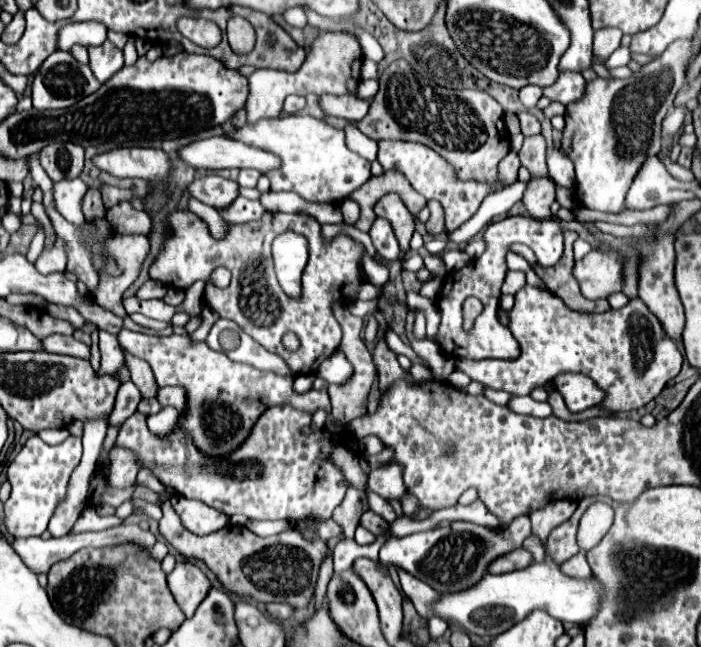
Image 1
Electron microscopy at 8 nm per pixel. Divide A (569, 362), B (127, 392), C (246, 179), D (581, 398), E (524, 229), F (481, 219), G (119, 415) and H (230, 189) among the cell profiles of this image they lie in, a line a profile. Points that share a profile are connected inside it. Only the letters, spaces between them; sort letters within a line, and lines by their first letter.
A
B G
C
D
E
F
H

